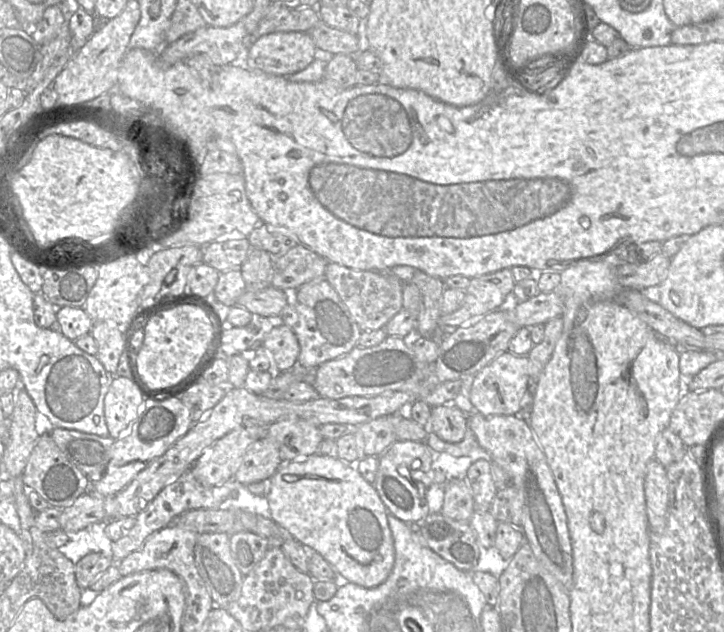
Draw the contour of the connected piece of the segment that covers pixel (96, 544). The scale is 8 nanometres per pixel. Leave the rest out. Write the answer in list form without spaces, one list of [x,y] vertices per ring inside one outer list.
[[[93,523],[77,532],[66,532],[68,542],[59,547],[58,550],[74,564],[92,552],[98,552],[108,558],[113,558],[111,547],[113,541],[105,532],[106,523]]]

